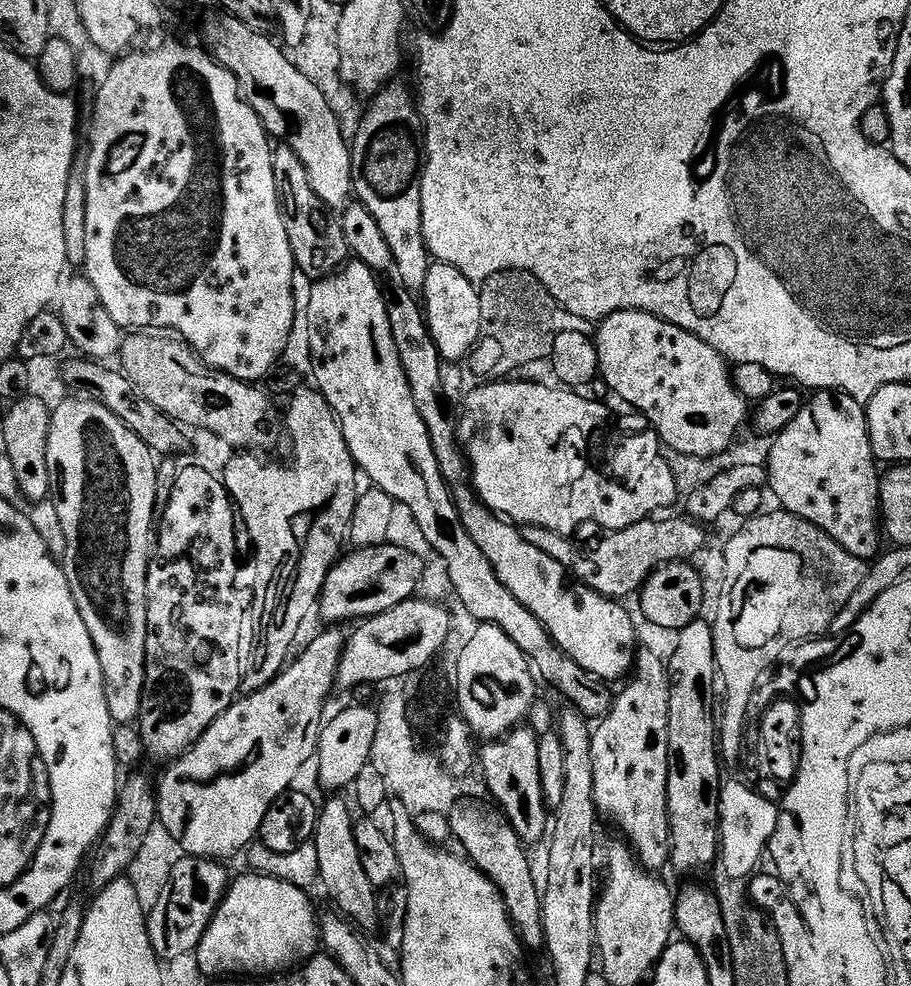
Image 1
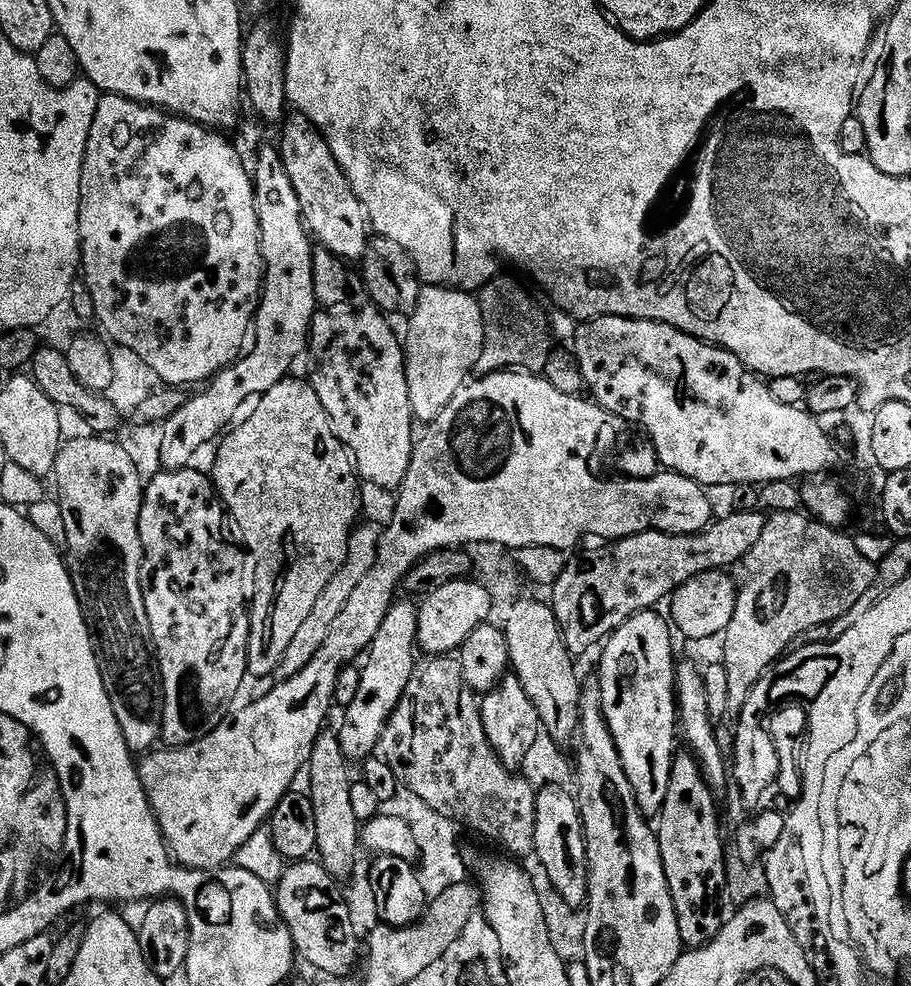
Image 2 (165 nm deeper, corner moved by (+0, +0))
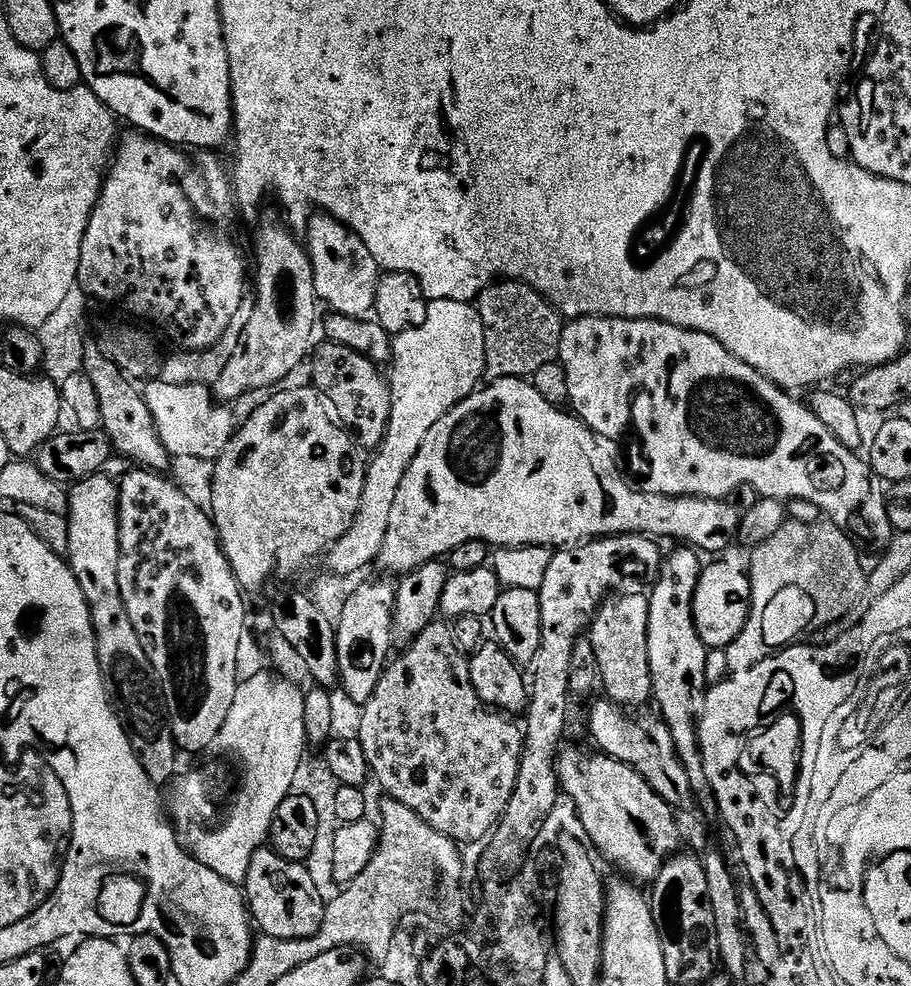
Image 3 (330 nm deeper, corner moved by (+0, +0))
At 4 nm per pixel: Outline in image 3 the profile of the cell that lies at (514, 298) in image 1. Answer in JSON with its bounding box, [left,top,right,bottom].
[478,280,562,381]

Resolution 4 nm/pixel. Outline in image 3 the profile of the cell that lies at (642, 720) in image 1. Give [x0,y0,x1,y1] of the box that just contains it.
[590,591,653,706]

